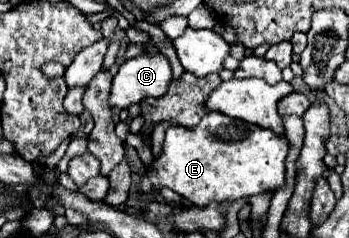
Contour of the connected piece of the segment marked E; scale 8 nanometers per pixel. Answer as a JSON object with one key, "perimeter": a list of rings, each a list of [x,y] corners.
{"perimeter":[[[208,113],[196,127],[168,127],[162,143],[162,151],[158,157],[152,159],[152,165],[140,179],[138,191],[140,193],[154,193],[162,187],[176,191],[178,195],[186,197],[196,207],[206,207],[208,203],[226,203],[236,201],[242,197],[252,197],[264,191],[274,191],[284,185],[284,159],[288,155],[288,141],[286,137],[278,137],[274,131],[240,121],[230,119],[222,113]]]}

